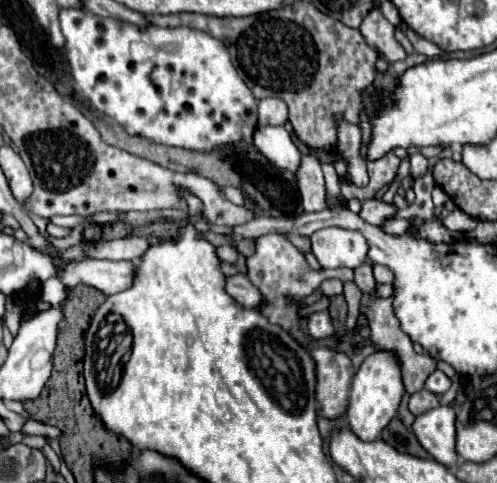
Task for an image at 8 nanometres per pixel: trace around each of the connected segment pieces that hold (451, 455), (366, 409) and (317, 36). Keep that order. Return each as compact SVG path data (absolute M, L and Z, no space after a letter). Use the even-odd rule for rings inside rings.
M440 405L418 415L412 423L412 431L420 445L442 465L456 463L456 429L454 429L456 409L454 405Z
M376 351L374 355L366 357L360 371L352 379L352 391L350 391L348 411L346 411L348 429L362 441L376 441L380 437L382 429L396 415L402 395L404 395L404 385L402 385L400 367L398 367L394 355L386 353L386 351Z
M298 1L284 9L228 19L198 13L146 17L158 27L190 27L226 41L232 65L252 95L256 99L278 97L286 101L294 133L310 149L338 151L336 115L348 123L360 123L364 111L362 93L376 79L378 53L364 41L358 29L328 17L312 3Z

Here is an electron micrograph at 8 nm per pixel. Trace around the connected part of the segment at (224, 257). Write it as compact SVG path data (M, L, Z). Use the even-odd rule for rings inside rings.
M222 245L222 247L216 247L216 253L218 253L218 257L220 257L220 261L222 263L236 263L238 261L238 251L234 249L234 247L230 247L230 245Z

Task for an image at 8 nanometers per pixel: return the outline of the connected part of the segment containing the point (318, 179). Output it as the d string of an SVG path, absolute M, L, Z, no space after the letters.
M314 155L302 157L302 165L298 169L298 187L302 193L304 211L322 211L326 209L324 197L324 177L322 167Z

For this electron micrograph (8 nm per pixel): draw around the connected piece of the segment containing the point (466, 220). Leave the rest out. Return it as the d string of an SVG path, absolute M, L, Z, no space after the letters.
M456 209L456 211L452 211L452 213L448 213L448 215L444 217L444 225L446 225L448 229L460 231L460 233L472 231L472 229L476 227L476 223L478 223L478 221L476 221L474 217L466 215L466 213L460 211L460 209Z

